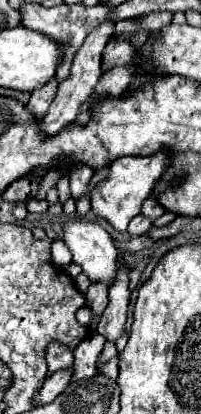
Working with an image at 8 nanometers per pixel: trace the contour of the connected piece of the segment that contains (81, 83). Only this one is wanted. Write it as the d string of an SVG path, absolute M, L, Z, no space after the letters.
M104 22L100 24L96 30L92 30L92 34L88 34L88 38L84 40L84 44L80 46L80 50L76 52L74 56L74 62L72 62L72 74L68 78L64 78L64 82L60 82L60 88L58 88L58 94L50 106L50 110L46 112L44 120L42 120L42 130L44 134L58 134L58 130L62 130L64 126L72 124L78 116L78 110L80 106L84 104L84 100L90 98L90 94L94 92L94 86L100 82L100 56L102 56L102 50L104 50L104 44L106 40L114 34L114 24L112 22Z

